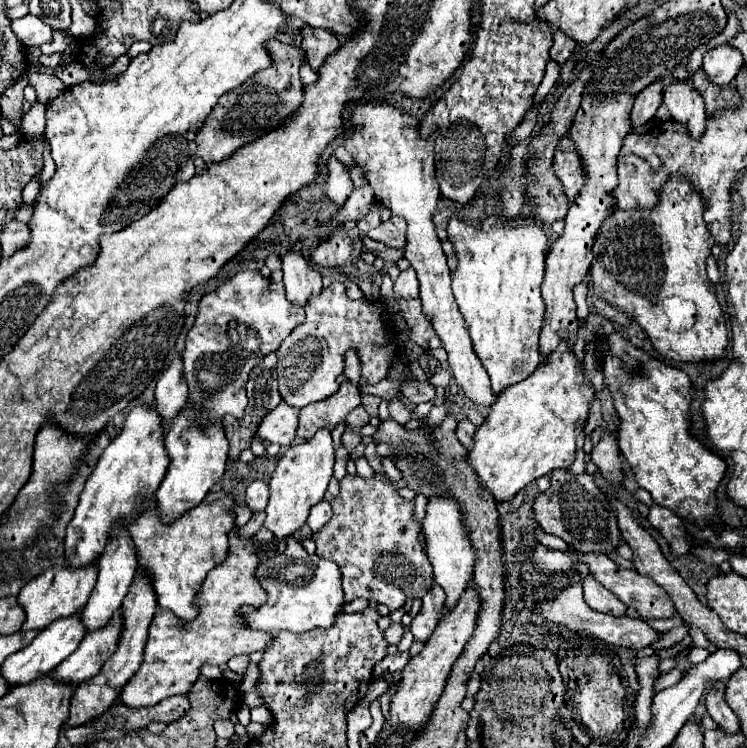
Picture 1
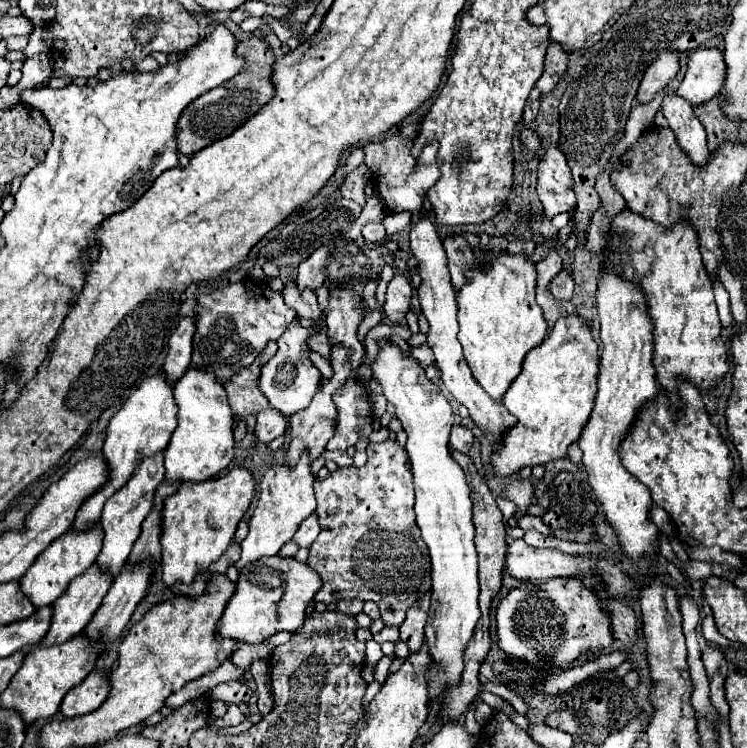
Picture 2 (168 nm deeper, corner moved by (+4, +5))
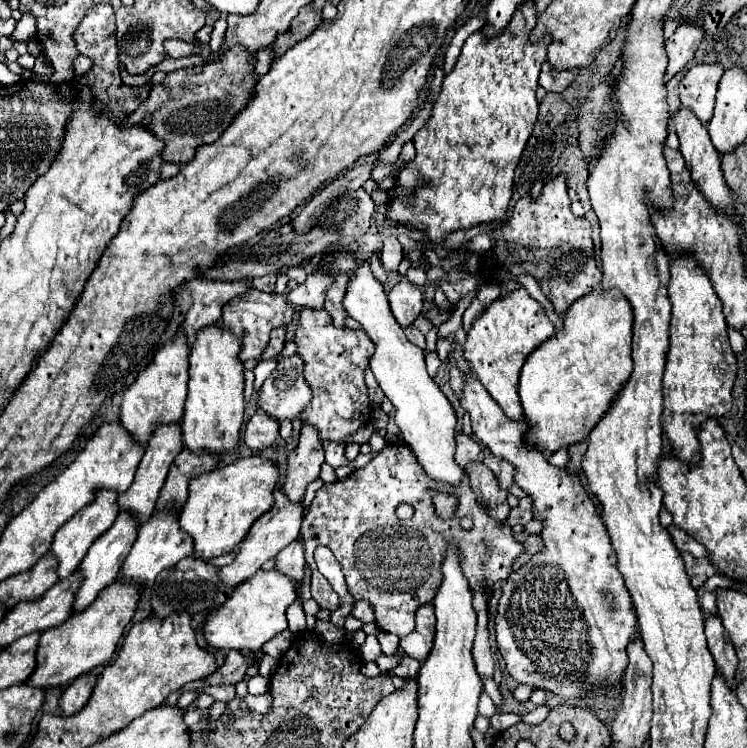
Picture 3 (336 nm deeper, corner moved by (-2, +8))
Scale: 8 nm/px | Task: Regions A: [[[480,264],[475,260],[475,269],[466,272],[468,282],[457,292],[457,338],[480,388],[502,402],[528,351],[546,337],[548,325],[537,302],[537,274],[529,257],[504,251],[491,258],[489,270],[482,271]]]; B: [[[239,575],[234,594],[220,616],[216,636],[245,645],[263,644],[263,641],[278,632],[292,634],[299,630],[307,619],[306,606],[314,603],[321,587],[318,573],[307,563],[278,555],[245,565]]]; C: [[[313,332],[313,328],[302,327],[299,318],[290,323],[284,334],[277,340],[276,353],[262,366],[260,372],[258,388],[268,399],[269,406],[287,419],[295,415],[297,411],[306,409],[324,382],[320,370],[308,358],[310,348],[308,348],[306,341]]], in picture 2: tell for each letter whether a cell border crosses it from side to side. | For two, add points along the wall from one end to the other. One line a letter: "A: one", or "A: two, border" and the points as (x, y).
A: one
B: one
C: one

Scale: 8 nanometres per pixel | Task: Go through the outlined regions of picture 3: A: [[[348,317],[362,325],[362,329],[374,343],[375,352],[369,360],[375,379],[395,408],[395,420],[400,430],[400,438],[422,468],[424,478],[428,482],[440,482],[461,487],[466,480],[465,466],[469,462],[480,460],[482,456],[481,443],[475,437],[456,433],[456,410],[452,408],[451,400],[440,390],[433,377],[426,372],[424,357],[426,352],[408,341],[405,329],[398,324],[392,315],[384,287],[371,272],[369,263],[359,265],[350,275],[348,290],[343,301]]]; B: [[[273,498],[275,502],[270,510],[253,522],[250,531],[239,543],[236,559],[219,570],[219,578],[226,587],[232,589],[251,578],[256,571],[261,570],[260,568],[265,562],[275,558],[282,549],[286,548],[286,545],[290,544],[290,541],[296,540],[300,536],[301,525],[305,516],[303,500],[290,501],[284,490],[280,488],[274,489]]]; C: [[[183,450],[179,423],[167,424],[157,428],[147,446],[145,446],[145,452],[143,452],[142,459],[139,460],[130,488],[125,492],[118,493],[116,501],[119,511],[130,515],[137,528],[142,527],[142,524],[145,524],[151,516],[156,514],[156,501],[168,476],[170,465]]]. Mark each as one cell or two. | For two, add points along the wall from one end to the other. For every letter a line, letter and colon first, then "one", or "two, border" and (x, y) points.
A: two, border (456, 433), (454, 435), (454, 459), (464, 469)
B: one
C: one

